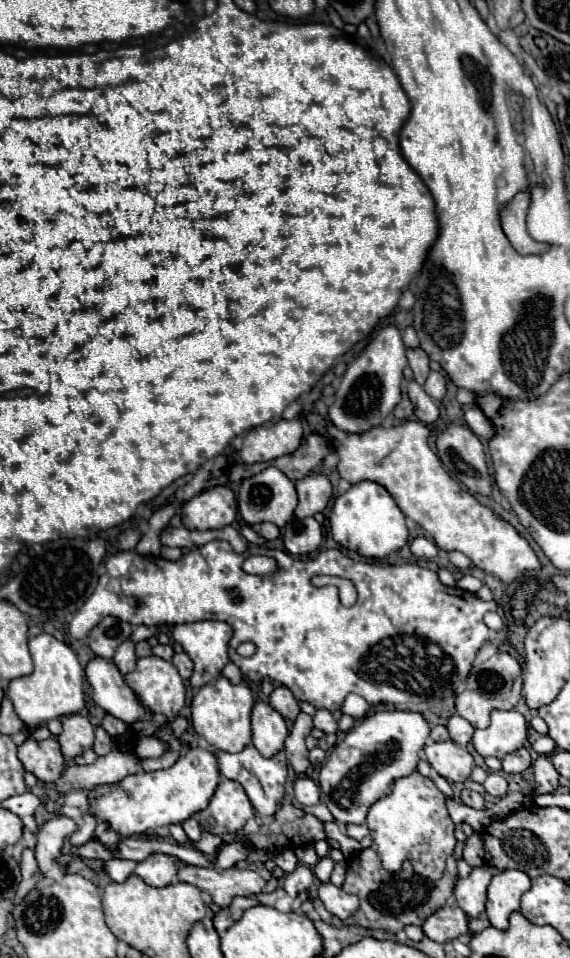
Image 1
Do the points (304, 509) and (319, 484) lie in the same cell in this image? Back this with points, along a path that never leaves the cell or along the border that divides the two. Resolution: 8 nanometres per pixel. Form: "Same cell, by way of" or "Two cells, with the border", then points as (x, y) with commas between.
Same cell, by way of (307, 511)

